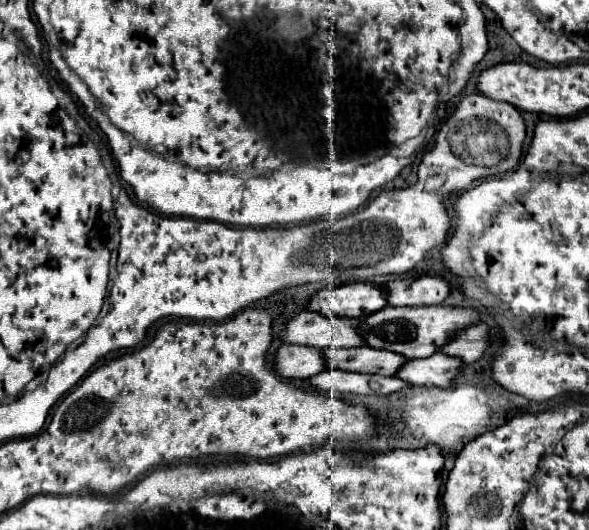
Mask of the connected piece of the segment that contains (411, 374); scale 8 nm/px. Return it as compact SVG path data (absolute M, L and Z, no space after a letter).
M438 351L426 359L406 361L406 365L402 365L402 371L396 377L406 379L410 385L418 387L452 389L462 365L462 359L452 359L450 355Z

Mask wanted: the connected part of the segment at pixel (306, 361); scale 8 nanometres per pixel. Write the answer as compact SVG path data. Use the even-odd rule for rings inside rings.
M282 345L276 351L278 373L286 379L310 379L326 369L324 351L304 345Z

